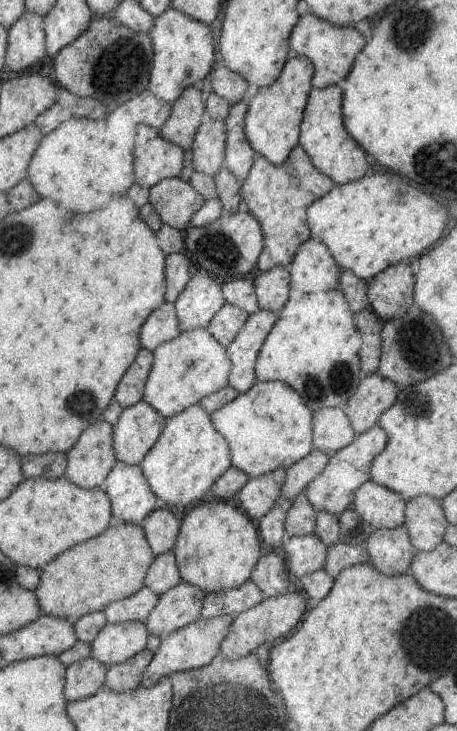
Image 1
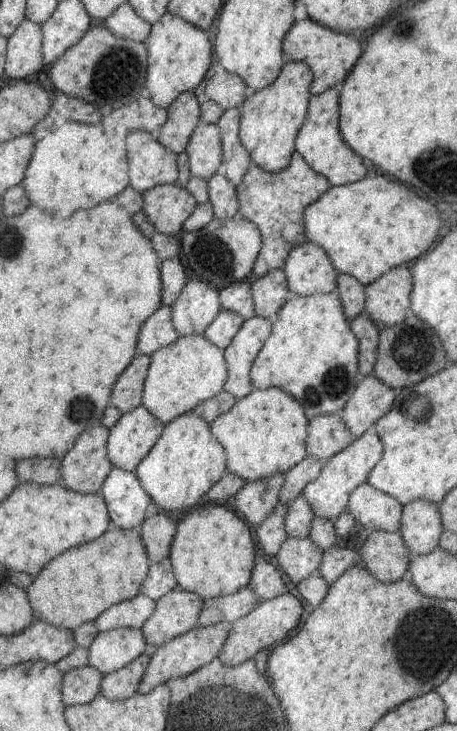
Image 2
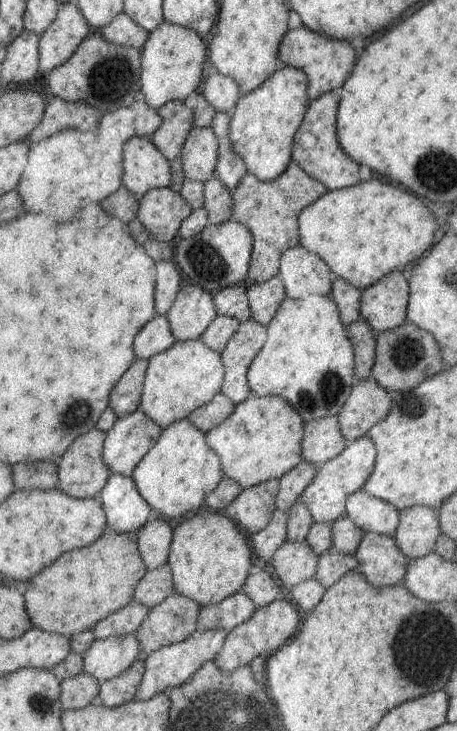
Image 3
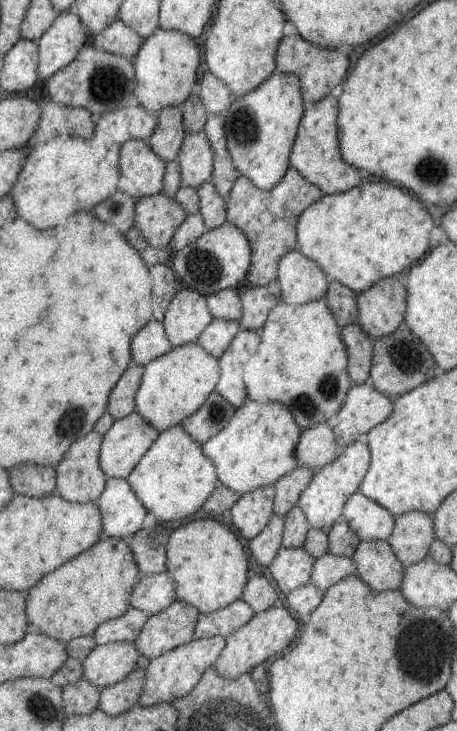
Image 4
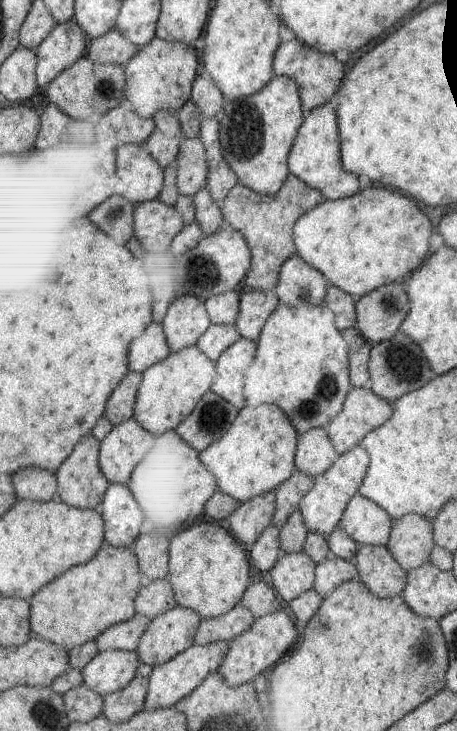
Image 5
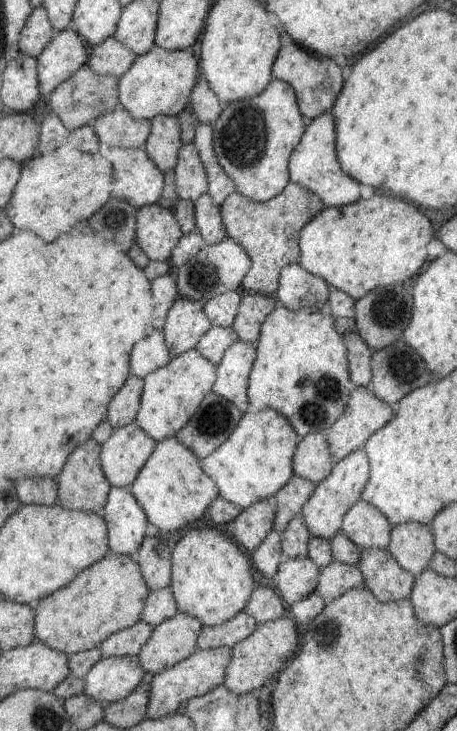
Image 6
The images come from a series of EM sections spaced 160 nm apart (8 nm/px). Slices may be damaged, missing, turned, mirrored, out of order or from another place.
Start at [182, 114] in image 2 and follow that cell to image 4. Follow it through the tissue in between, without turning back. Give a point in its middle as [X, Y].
[166, 141]

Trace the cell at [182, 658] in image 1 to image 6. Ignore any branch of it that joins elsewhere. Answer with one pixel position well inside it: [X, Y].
[203, 670]

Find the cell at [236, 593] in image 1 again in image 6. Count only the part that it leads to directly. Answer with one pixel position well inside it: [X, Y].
[240, 626]

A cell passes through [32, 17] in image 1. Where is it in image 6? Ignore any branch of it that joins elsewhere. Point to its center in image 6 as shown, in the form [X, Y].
[19, 85]

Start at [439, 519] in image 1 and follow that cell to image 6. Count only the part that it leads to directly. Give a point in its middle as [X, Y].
[412, 545]

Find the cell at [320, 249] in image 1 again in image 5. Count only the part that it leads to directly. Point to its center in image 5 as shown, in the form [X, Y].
[298, 285]

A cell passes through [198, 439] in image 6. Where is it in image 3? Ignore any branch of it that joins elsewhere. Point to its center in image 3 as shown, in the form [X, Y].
[218, 410]

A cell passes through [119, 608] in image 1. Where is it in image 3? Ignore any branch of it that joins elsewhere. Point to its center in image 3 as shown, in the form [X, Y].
[125, 622]

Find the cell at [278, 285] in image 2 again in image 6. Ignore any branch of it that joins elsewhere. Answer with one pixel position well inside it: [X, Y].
[253, 309]

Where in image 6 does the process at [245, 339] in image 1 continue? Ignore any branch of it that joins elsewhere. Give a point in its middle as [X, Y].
[231, 375]

